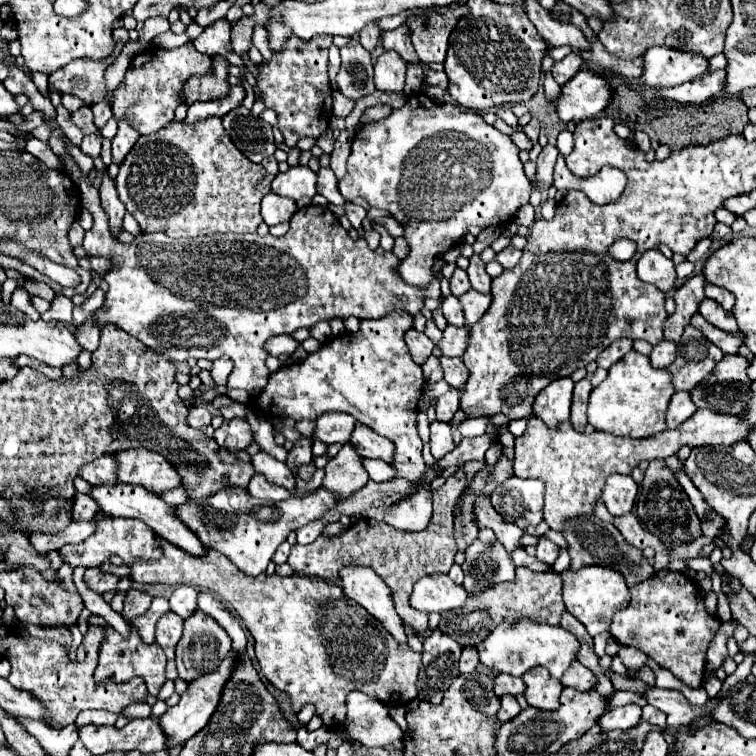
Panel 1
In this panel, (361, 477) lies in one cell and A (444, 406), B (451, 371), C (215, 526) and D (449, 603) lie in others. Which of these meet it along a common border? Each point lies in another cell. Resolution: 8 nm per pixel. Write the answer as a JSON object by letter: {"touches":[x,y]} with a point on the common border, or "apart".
{"A":"apart","B":"apart","C":{"touches":[330,492]},"D":"apart"}

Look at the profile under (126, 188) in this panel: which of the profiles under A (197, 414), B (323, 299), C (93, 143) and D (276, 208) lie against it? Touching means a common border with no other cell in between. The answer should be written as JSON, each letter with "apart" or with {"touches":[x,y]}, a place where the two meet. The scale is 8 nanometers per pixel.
{"A":"apart","B":{"touches":[198,235]},"C":"apart","D":{"touches":[260,206]}}

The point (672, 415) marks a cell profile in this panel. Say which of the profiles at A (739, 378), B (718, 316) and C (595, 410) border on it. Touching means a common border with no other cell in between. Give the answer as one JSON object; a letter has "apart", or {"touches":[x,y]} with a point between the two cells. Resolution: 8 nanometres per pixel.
{"A":{"touches":[691,400]},"B":"apart","C":{"touches":[666,411]}}

